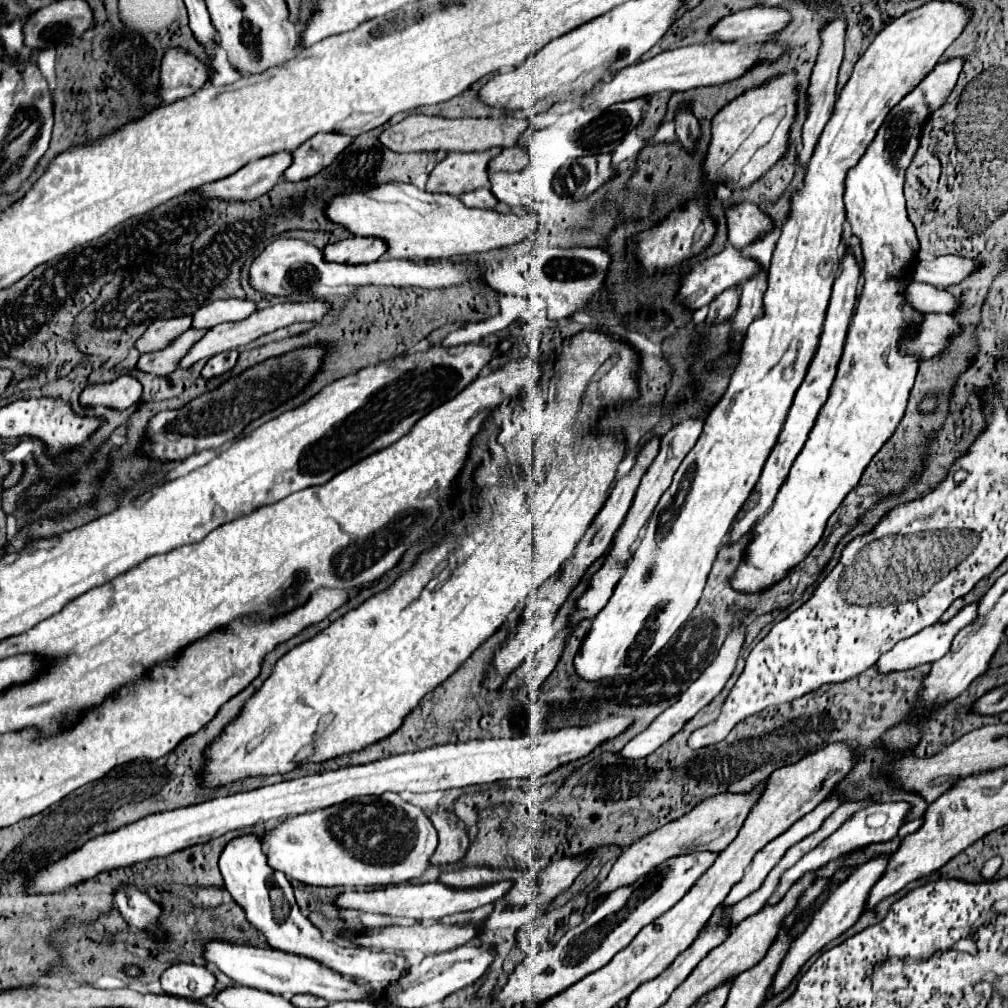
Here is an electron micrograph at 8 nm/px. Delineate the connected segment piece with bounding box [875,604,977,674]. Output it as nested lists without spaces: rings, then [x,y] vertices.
[[[969,604],[965,606],[955,618],[951,618],[949,622],[939,622],[939,624],[933,624],[921,632],[917,632],[915,636],[911,638],[905,638],[901,642],[897,642],[897,646],[889,652],[885,652],[885,656],[881,656],[881,660],[877,660],[877,670],[881,670],[883,674],[889,674],[889,672],[899,672],[899,670],[911,670],[911,668],[917,668],[921,664],[927,664],[927,662],[935,662],[939,660],[941,656],[945,656],[945,652],[949,650],[949,644],[953,640],[953,636],[967,624],[971,624],[977,616],[977,604]]]

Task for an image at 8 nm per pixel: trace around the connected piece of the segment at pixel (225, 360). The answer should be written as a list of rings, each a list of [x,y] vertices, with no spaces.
[[[237,350],[221,352],[221,354],[217,354],[217,356],[213,356],[213,358],[209,358],[209,360],[207,360],[207,364],[205,364],[205,368],[203,368],[201,376],[203,376],[203,378],[219,376],[219,374],[223,374],[223,372],[231,370],[231,368],[235,366],[235,362],[237,362]]]

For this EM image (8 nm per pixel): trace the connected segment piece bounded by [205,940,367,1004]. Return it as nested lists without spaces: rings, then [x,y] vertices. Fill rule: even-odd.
[[[211,940],[205,944],[205,958],[217,966],[221,972],[225,972],[229,978],[233,978],[237,984],[251,986],[251,988],[261,988],[265,992],[277,992],[283,996],[295,996],[299,992],[307,992],[313,996],[321,996],[327,1002],[341,1002],[341,1000],[361,1000],[367,996],[367,992],[355,984],[347,976],[339,976],[331,968],[325,968],[323,964],[293,956],[275,948],[257,948],[251,944],[229,944],[221,940]]]

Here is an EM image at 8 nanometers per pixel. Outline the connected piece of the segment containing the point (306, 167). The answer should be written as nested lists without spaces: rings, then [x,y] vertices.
[[[325,132],[309,138],[293,152],[293,164],[285,170],[285,178],[297,182],[315,176],[333,164],[333,158],[337,158],[349,144],[353,144],[353,140],[353,136],[341,136],[337,132]]]

